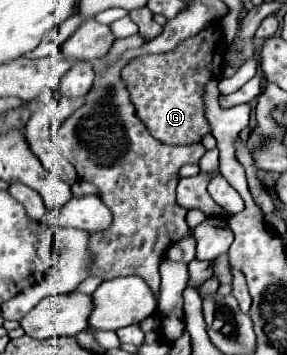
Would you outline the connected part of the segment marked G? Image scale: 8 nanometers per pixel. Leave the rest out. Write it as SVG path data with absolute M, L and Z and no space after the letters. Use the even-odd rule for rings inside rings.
M210 24L204 32L200 32L200 36L194 36L192 40L180 44L176 52L168 52L166 56L140 56L126 64L122 80L126 80L128 84L136 114L156 140L170 144L192 144L194 140L202 140L202 136L210 132L204 118L202 88L208 80L216 78L222 72L226 48L222 25L218 28L216 24ZM216 54L217 70L212 72Z

